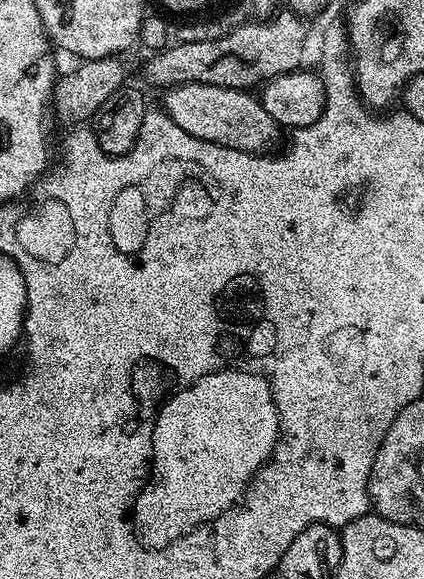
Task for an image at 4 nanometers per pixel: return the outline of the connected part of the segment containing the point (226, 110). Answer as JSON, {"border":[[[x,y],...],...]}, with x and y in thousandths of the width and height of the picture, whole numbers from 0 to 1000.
{"border":[[[429,145],[427,149],[401,149],[384,157],[387,178],[382,188],[429,228],[448,228],[448,235],[467,235],[467,242],[486,242],[505,249],[524,249],[533,256],[552,256],[592,266],[620,266],[651,245],[651,237],[665,231],[663,219],[651,216],[646,200],[627,193],[627,187],[613,178],[601,161],[580,155],[554,155],[552,152],[514,152],[495,145]]]}

